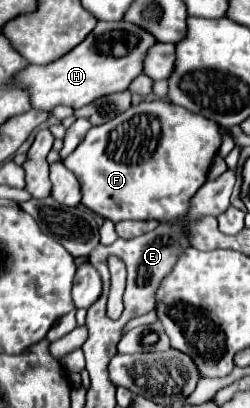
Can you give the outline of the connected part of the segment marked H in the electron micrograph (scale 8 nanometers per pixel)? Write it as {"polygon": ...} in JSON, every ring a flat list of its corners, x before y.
{"polygon":[[99,21,87,39,65,57,49,65,29,65,17,77,23,87,29,87,33,107,51,111,55,105,69,105,79,109,97,97,127,91,131,81,143,75,143,59,155,43,157,39,143,27,135,27,135,23]]}

